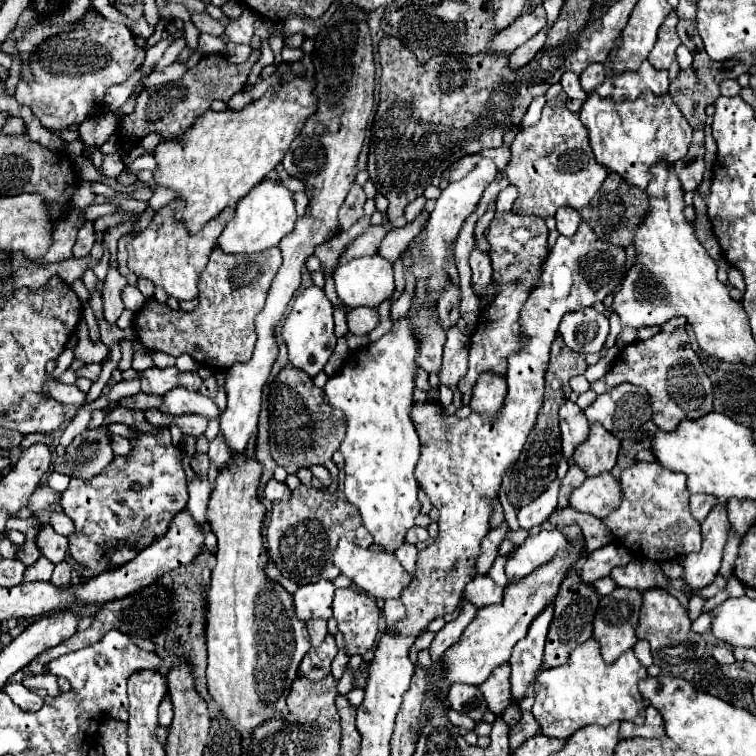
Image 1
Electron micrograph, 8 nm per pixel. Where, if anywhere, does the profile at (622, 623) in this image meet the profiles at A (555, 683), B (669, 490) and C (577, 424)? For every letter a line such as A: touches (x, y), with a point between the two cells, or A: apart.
A: touches (601, 655)
B: apart
C: apart

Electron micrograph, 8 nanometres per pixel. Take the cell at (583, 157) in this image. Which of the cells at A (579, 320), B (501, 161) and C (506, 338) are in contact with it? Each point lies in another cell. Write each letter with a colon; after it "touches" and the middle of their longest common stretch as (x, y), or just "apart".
A: apart
B: touches (510, 157)
C: touches (528, 215)

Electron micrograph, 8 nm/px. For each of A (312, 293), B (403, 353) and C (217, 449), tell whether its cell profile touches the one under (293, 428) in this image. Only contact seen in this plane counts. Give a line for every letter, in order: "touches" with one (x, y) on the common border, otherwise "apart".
A: touches (301, 370)
B: touches (327, 398)
C: apart

